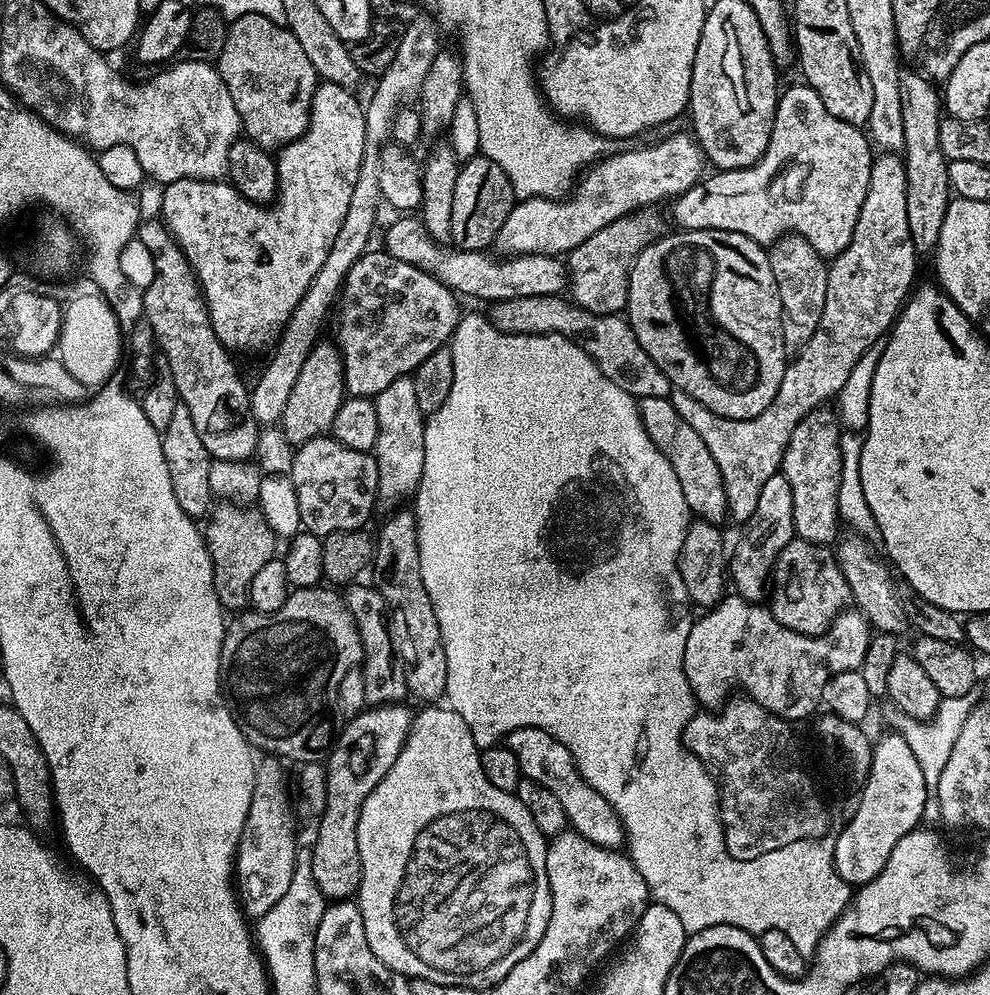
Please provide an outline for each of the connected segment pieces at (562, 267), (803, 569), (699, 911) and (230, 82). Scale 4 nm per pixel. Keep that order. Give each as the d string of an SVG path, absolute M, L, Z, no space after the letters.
M404 214L396 219L400 220L394 221L384 236L383 251L402 262L410 262L423 272L431 272L438 282L461 297L477 296L487 302L503 302L510 298L558 296L565 291L566 264L563 259L542 254L497 258L495 255L487 256L489 253L484 250L447 252L444 246L433 240L432 235L424 229L423 222L415 215Z
M794 538L776 556L770 577L770 600L771 596L772 617L803 636L827 632L852 599L833 549L823 544L808 544L799 538Z
M464 314L460 317L456 333L452 335L450 347L454 358L454 382L450 382L450 394L446 394L446 402L442 402L440 409L427 417L424 425L424 465L422 466L420 486L414 493L414 501L416 500L416 505L414 505L416 534L418 536L416 549L418 550L418 562L420 563L420 577L422 578L422 586L426 586L426 594L430 594L430 606L434 606L434 618L438 618L438 630L442 634L442 646L446 650L446 690L444 696L446 697L447 707L451 708L453 712L457 712L462 718L462 722L466 722L476 747L481 750L499 745L510 733L519 728L531 728L561 740L566 746L566 750L570 750L576 768L584 781L595 792L602 794L602 798L619 814L620 821L624 823L627 855L630 857L632 865L638 870L638 874L642 874L642 878L648 887L649 897L657 904L670 906L670 910L674 910L674 914L678 914L682 926L690 934L701 932L710 926L722 926L723 924L738 926L742 930L753 934L759 934L766 930L782 930L782 934L786 934L786 938L790 938L790 942L794 942L794 946L798 946L798 950L805 958L811 957L815 953L816 947L820 945L820 939L827 934L832 923L848 907L854 892L835 870L832 855L835 850L836 836L832 834L825 834L810 840L790 842L790 846L782 846L769 855L761 856L758 862L735 860L726 850L724 827L720 824L720 801L716 791L716 781L708 773L704 763L684 747L684 728L698 712L696 698L692 695L688 679L684 673L686 638L690 634L692 624L688 622L685 624L672 624L672 604L682 600L682 588L678 583L676 559L680 556L680 547L684 541L684 534L688 530L690 513L686 506L686 498L682 498L682 486L678 486L678 478L675 477L670 462L666 462L666 458L656 449L654 442L650 442L650 438L642 426L637 397L626 394L626 390L622 390L622 386L614 386L614 382L610 382L610 378L606 378L606 374L602 374L602 370L598 370L596 363L573 340L567 340L564 336L558 335L557 332L500 332L487 315L468 316L468 314Z
M262 14L235 17L227 25L214 67L240 115L240 126L247 139L261 146L283 146L308 129L312 98L308 94L300 96L300 91L315 85L318 77L298 38L284 24L270 22Z

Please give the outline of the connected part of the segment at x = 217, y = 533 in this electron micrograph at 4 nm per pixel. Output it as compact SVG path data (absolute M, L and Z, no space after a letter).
M227 502L217 505L207 517L208 528L203 529L204 542L212 559L212 585L216 587L216 597L225 613L239 614L249 607L248 587L254 574L277 555L278 537L264 519L263 511Z

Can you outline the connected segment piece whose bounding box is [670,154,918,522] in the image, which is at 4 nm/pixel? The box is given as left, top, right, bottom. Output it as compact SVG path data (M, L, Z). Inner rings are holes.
M896 154L877 155L872 161L866 198L862 202L858 222L854 222L854 234L850 238L850 246L846 246L846 250L842 250L842 254L838 254L828 264L826 300L822 306L818 326L814 334L804 343L804 347L793 355L796 357L793 360L791 357L790 363L784 370L782 386L778 386L778 394L774 394L774 402L770 402L770 406L766 406L762 414L749 420L727 420L706 410L706 406L690 398L690 394L677 391L671 393L670 399L674 410L682 414L682 422L694 426L698 438L706 442L706 450L718 464L720 478L724 483L727 515L731 519L733 516L737 522L748 520L758 502L758 494L762 494L762 486L766 486L766 478L780 472L780 459L784 457L784 451L790 442L790 434L794 434L794 426L798 426L798 422L802 422L806 414L827 405L838 395L850 375L850 370L854 370L854 362L858 362L858 358L862 358L866 350L877 347L885 333L891 329L909 293L908 286L916 274L916 261L918 261L906 222L906 188L906 174L901 157Z

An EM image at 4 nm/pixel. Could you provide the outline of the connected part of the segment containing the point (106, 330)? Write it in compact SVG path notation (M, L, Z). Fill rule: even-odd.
M88 298L86 304L90 306L74 306L74 308L90 308L90 310L70 310L64 330L62 330L62 340L60 344L72 344L68 348L60 348L56 350L60 352L68 352L72 354L72 358L66 362L64 360L64 374L76 382L76 390L95 390L103 388L113 379L112 376L116 372L116 367L120 364L120 352L122 356L122 332L120 336L120 326L122 326L121 318L114 318L114 306L98 300L98 298ZM76 344L80 346L74 346ZM96 352L98 352L98 366L96 366Z

